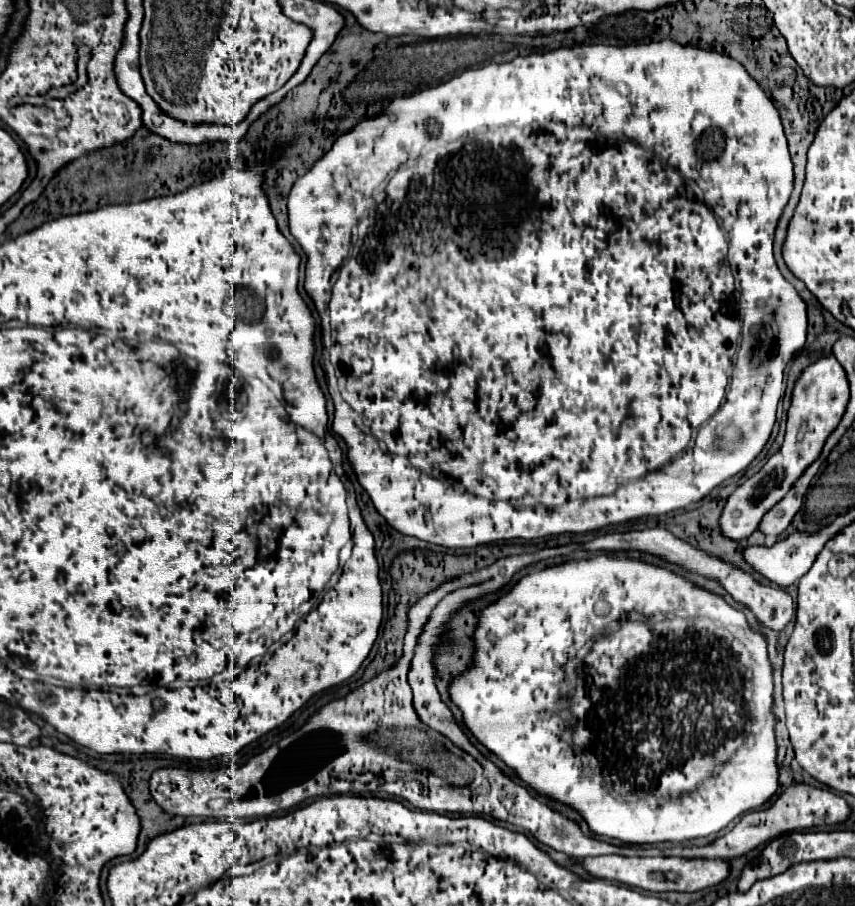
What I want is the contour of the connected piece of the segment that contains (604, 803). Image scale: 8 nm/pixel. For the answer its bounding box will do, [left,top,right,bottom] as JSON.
[447,555,779,845]

